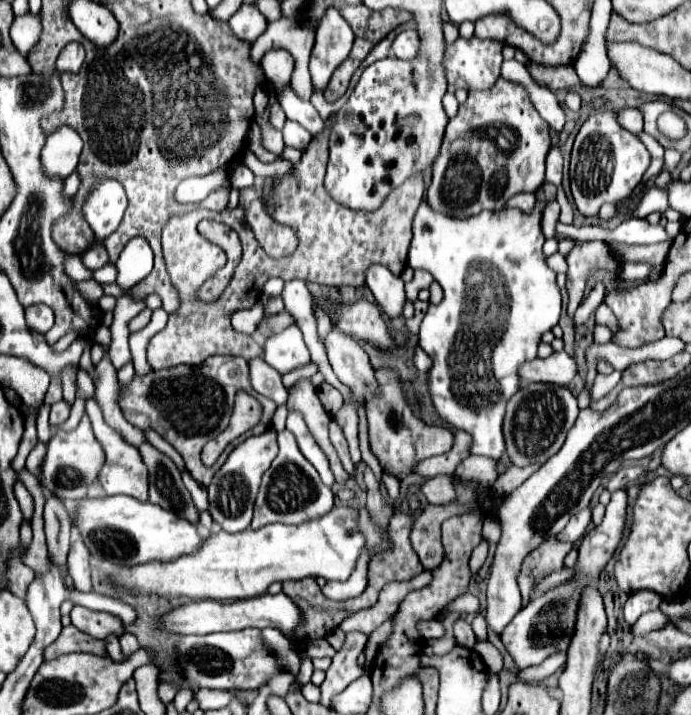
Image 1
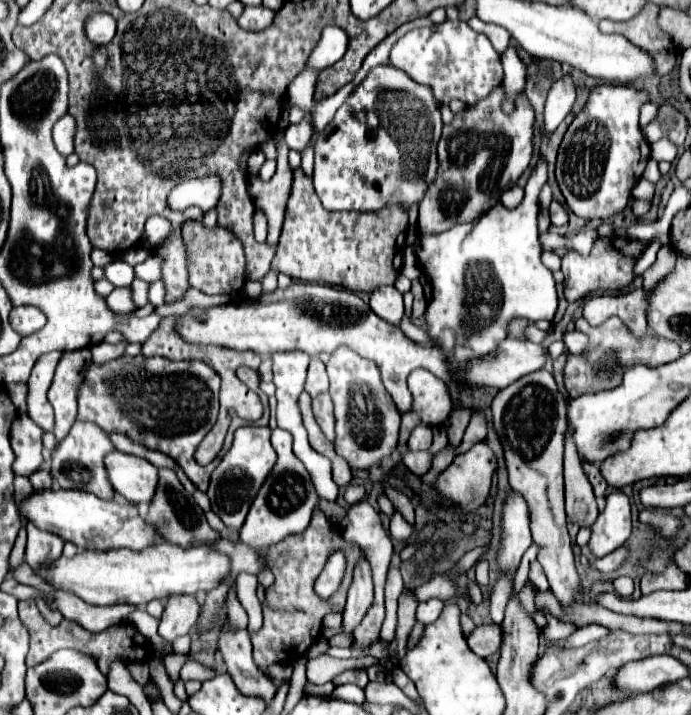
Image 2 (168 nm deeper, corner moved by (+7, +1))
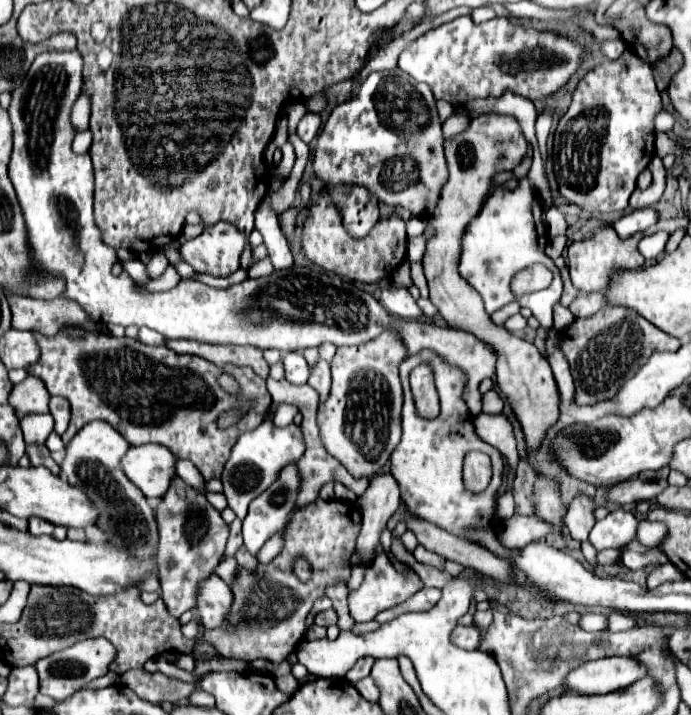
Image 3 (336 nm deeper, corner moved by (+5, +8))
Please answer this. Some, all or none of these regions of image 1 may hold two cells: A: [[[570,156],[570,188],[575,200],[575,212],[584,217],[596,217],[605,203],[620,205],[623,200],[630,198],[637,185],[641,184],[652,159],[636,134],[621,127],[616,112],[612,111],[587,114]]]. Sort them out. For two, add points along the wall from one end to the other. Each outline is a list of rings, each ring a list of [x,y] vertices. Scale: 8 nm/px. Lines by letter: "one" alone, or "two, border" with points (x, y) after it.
A: one

